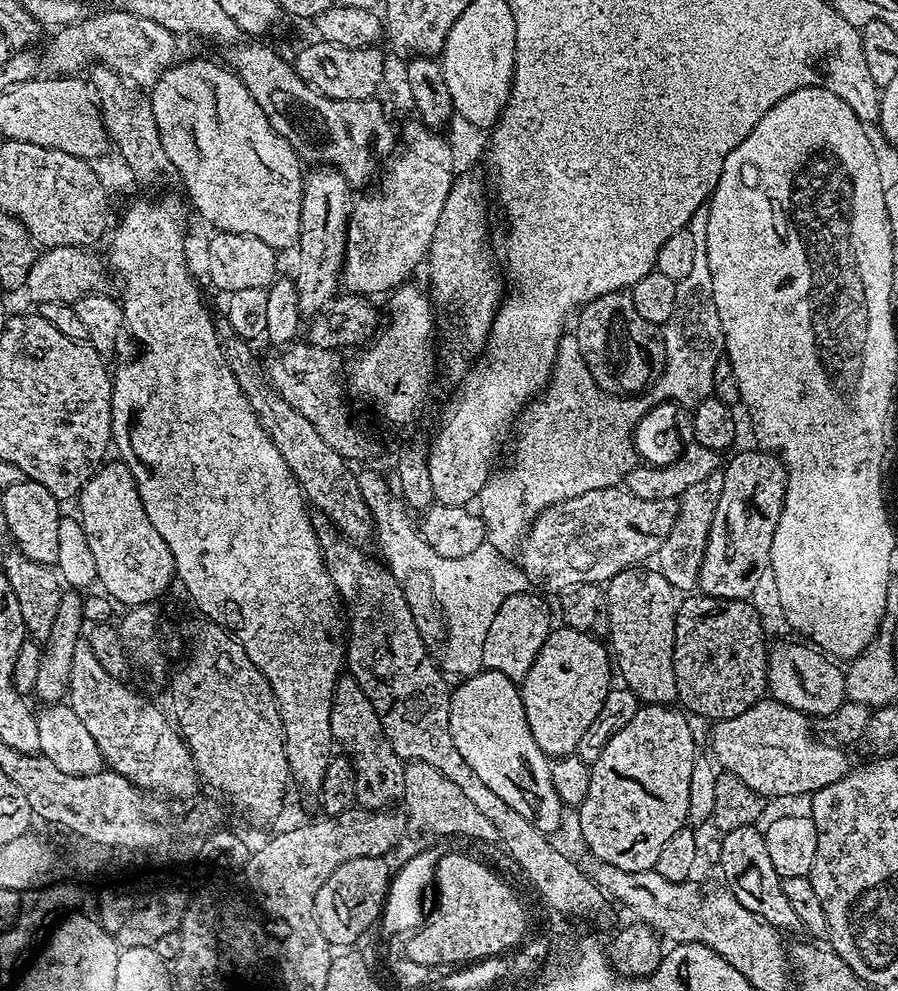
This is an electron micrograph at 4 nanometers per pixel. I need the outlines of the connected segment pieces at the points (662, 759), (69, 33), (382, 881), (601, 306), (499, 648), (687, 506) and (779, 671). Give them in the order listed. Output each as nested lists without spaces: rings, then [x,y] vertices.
[[[645,703],[590,766],[590,790],[578,806],[580,836],[599,863],[627,872],[653,871],[666,842],[689,823],[690,773],[698,752],[687,719],[679,707]]]
[[[96,12],[93,16],[88,14],[72,24],[57,27],[53,32],[56,33],[44,48],[44,60],[52,74],[76,74],[79,68],[103,66],[137,86],[151,86],[177,59],[177,33],[133,12]]]
[[[351,856],[322,882],[316,895],[316,916],[333,946],[352,946],[368,926],[381,919],[390,883],[387,859],[378,856]]]
[[[631,291],[611,292],[594,298],[579,309],[575,320],[574,335],[581,346],[584,367],[603,392],[619,397],[643,393],[664,371],[667,356],[663,331],[638,314]]]
[[[519,592],[504,599],[502,606],[498,608],[498,613],[490,622],[486,641],[483,642],[483,665],[489,671],[504,673],[517,682],[523,681],[524,676],[529,672],[538,650],[545,644],[552,629],[547,604],[534,594],[537,593]]]
[[[716,471],[702,478],[702,482],[694,482],[690,490],[686,490],[678,498],[680,509],[674,522],[674,530],[662,542],[662,550],[658,553],[658,570],[665,576],[670,586],[677,593],[692,594],[697,591],[700,583],[700,567],[704,557],[704,547],[710,534],[710,526],[714,522],[714,510],[718,510],[718,498],[722,498],[723,471]]]
[[[784,640],[781,644],[772,644],[768,650],[768,692],[771,699],[782,702],[794,710],[803,712],[809,718],[815,716],[835,717],[835,714],[845,702],[844,694],[844,668],[831,655],[825,654],[819,648],[808,642],[791,644]]]

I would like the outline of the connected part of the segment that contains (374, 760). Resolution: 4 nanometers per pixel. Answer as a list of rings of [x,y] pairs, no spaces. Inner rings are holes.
[[[344,674],[337,679],[336,689],[332,695],[330,710],[330,730],[333,741],[340,744],[345,753],[351,757],[351,764],[356,771],[355,789],[356,804],[361,808],[384,810],[391,800],[399,801],[404,795],[404,765],[405,761],[390,746],[390,738],[382,730],[382,722],[362,686],[351,674]]]

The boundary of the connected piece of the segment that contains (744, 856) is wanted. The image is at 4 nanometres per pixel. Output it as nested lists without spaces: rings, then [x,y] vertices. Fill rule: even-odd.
[[[759,827],[739,828],[723,833],[720,844],[720,868],[724,871],[723,883],[729,892],[746,906],[754,914],[758,914],[770,926],[779,928],[785,933],[799,929],[800,919],[794,914],[786,894],[782,891],[780,881],[782,879],[780,869],[774,866],[774,862],[768,853],[768,841]]]

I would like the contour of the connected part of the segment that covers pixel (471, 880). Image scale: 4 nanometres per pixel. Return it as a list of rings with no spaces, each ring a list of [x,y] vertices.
[[[449,851],[441,857],[436,868],[434,892],[437,892],[436,909],[433,912],[431,909],[427,913],[426,919],[406,943],[406,954],[418,963],[427,966],[444,963],[454,963],[457,966],[469,965],[473,961],[484,960],[488,956],[516,948],[529,931],[524,908],[520,905],[519,898],[512,893],[511,886],[506,881],[499,880],[486,865],[479,864],[478,861],[471,860],[460,852]]]

